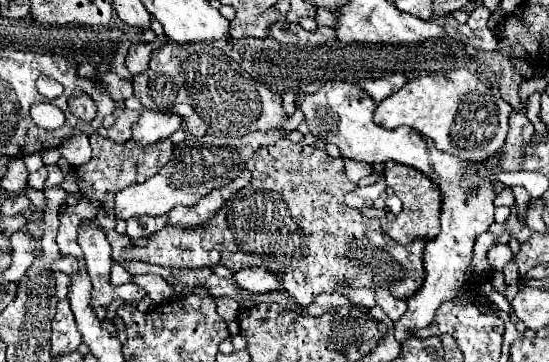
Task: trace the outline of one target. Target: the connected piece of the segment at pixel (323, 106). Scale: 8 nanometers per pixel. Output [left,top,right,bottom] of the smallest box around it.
[299,82,501,344]

